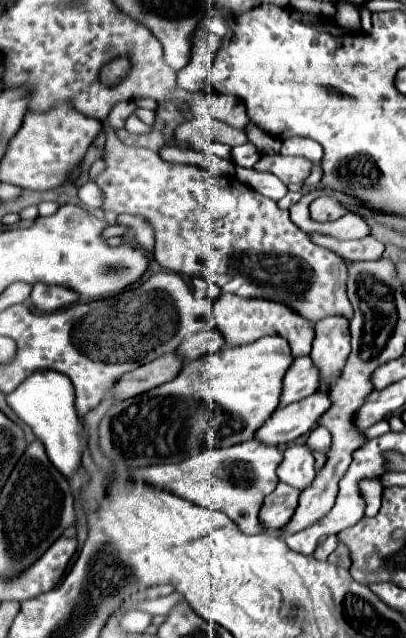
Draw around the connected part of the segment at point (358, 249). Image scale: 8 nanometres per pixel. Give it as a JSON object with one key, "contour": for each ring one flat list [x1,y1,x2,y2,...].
{"contour":[[308,232,308,236,312,238,314,244,320,244,348,260,374,260,384,254,384,244,378,242,374,236,366,236,362,240,348,240,348,242,336,240,320,232]]}

